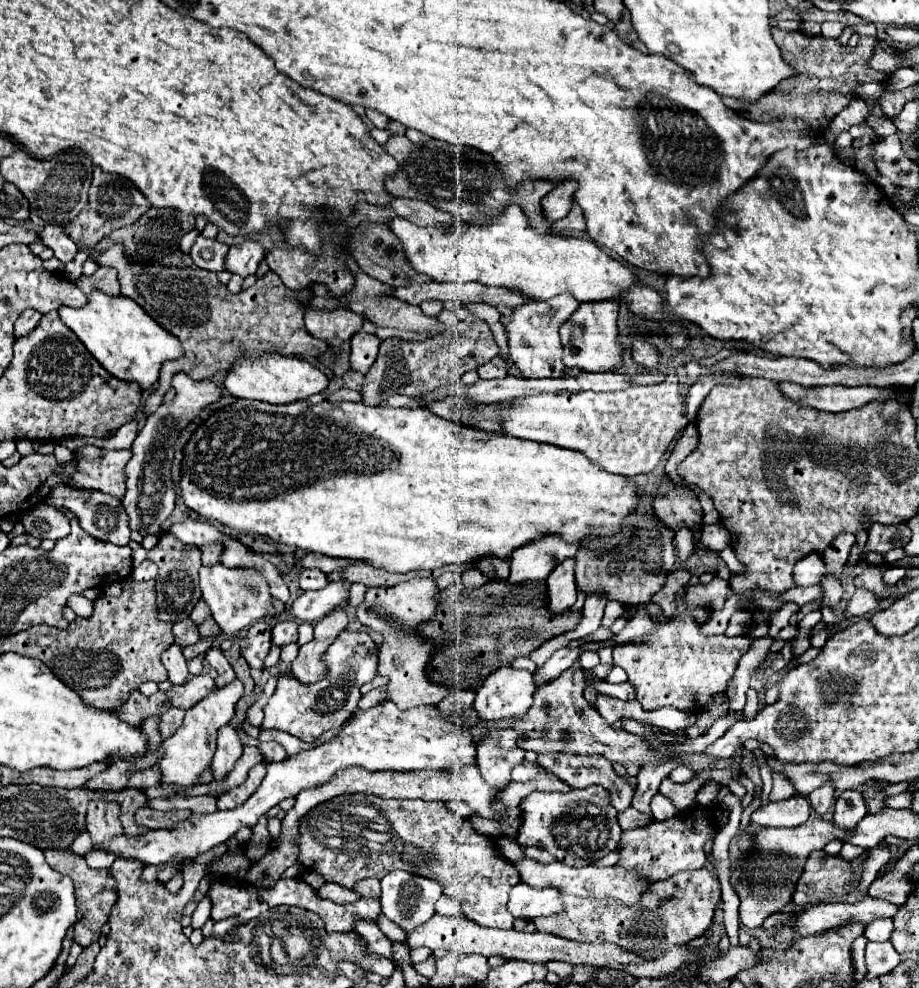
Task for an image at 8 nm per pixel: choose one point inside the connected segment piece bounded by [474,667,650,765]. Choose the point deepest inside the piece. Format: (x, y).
(565, 721)

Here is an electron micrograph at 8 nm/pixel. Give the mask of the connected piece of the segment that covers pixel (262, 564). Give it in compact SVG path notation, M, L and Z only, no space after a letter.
M226 535L224 539L224 553L220 557L220 563L224 567L234 567L234 569L254 569L258 571L270 585L270 595L274 599L280 599L282 603L288 601L288 587L278 571L278 567L274 563L270 563L268 559L264 559L260 553L250 551L248 547L244 547L240 541L232 539Z

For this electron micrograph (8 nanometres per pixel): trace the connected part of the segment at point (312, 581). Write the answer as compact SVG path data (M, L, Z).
M304 569L304 571L300 573L300 587L302 587L304 591L322 589L322 587L326 587L328 583L330 583L328 575L322 573L322 571L318 571L318 569Z

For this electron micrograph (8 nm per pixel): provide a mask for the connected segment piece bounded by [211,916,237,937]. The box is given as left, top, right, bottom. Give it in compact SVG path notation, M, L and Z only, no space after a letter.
M233 916L219 922L216 922L211 936L214 937L223 937L231 927L237 925L237 917Z

